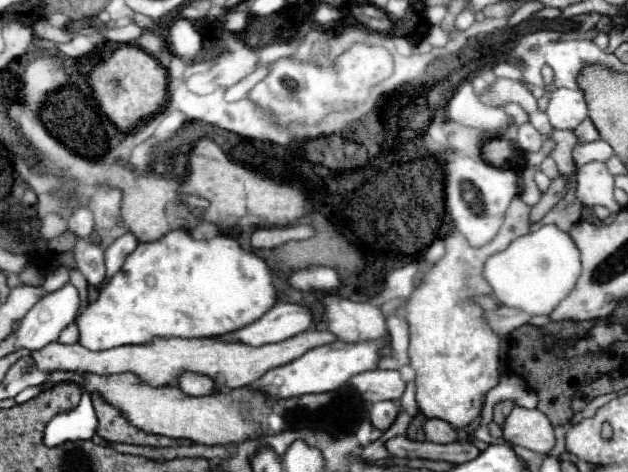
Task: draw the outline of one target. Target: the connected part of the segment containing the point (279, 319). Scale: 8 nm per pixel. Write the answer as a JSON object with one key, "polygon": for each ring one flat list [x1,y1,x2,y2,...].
{"polygon":[[276,303,260,321,238,329,236,333,228,333,222,339,226,341,242,341,246,345,266,345,290,339,312,327,312,311,298,303]]}

